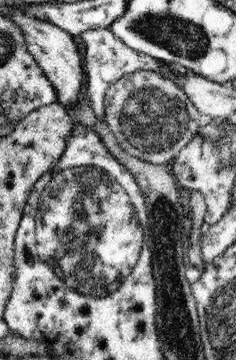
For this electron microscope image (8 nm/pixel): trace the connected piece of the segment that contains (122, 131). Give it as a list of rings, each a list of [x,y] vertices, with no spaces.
[[[152,70],[123,75],[106,90],[104,103],[106,122],[118,145],[128,156],[152,165],[171,163],[209,120],[194,107],[180,86]]]

